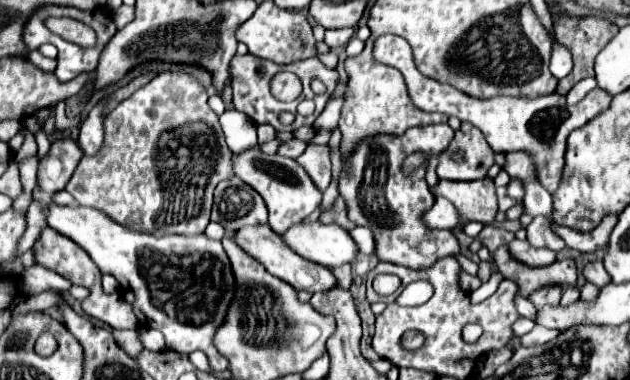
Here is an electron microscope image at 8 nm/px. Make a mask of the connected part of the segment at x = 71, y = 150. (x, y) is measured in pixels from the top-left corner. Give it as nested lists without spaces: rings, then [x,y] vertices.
[[[57,140],[51,144],[47,156],[39,162],[37,184],[43,192],[55,194],[65,190],[69,178],[73,176],[83,152],[71,140]]]

